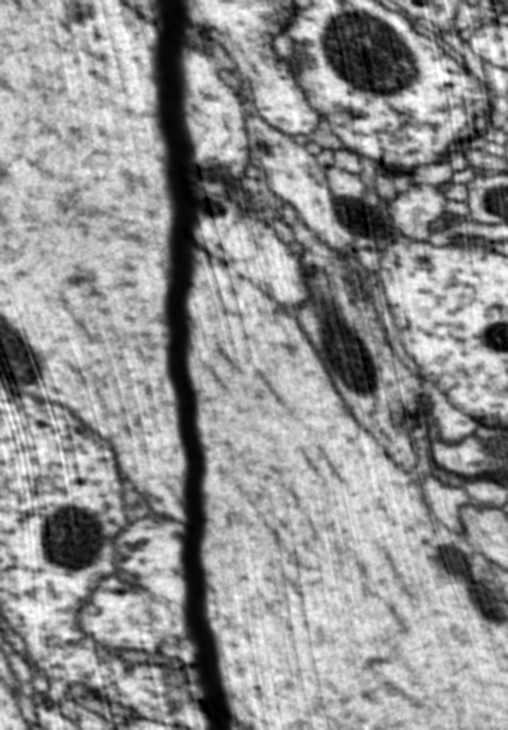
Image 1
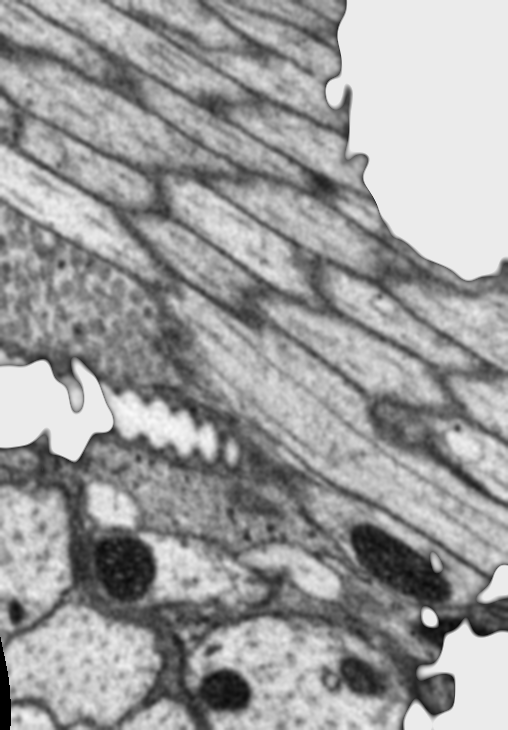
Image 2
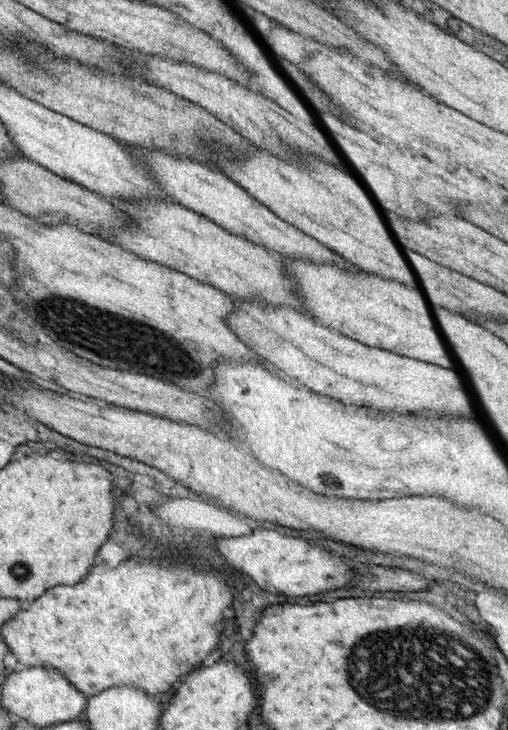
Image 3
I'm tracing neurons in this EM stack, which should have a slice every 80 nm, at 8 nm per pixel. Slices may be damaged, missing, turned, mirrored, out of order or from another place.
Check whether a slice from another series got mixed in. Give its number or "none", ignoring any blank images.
1

